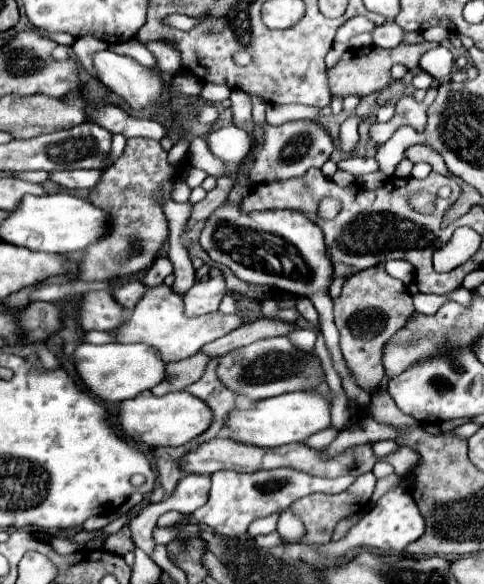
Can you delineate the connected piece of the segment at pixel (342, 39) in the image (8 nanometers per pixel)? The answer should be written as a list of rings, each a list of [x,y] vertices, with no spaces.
[[[355,16],[351,20],[347,20],[339,30],[337,30],[337,36],[335,36],[335,42],[339,44],[345,44],[347,48],[351,48],[351,38],[357,36],[357,34],[363,34],[363,32],[373,32],[375,24],[371,20],[367,20],[365,16]]]

